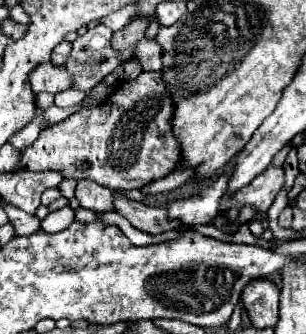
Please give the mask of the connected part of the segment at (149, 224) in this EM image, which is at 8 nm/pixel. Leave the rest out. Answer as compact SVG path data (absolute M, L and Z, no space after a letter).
M114 194L114 206L118 214L122 214L134 228L152 236L180 228L180 222L170 220L164 208L152 208L142 202L128 200L126 196L120 196L120 194Z

